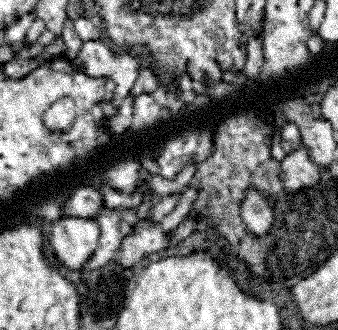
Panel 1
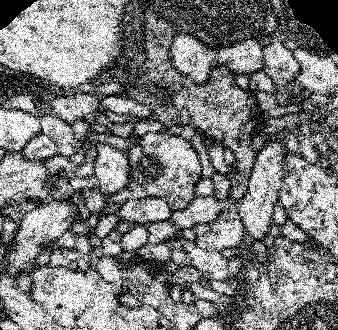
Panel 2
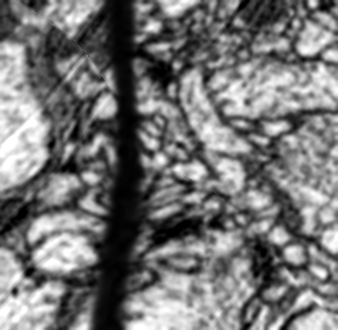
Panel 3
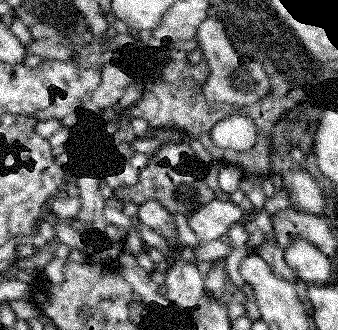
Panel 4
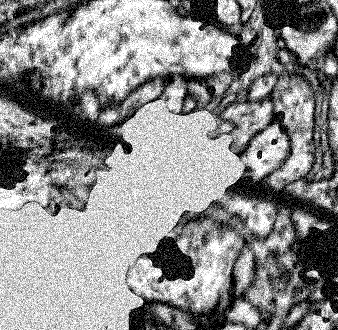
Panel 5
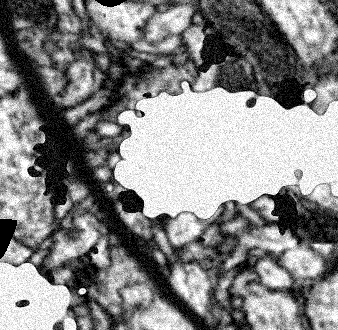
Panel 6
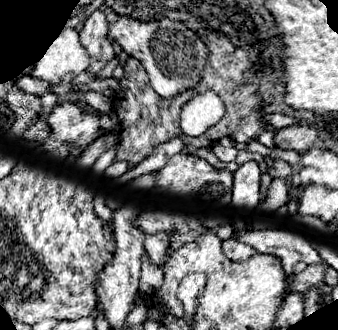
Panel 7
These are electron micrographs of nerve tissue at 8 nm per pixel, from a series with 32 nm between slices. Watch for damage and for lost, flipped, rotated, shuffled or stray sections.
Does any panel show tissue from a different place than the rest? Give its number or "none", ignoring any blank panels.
5

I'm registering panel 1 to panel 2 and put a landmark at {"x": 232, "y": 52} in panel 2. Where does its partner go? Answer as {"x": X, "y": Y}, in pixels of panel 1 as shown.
{"x": 291, "y": 188}

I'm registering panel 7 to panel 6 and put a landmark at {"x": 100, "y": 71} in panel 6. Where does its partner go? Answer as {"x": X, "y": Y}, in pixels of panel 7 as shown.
{"x": 89, "y": 116}

